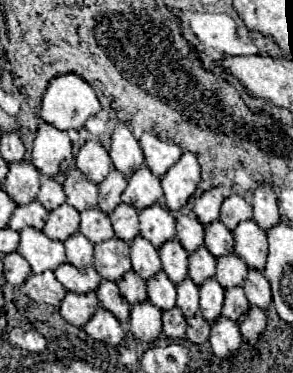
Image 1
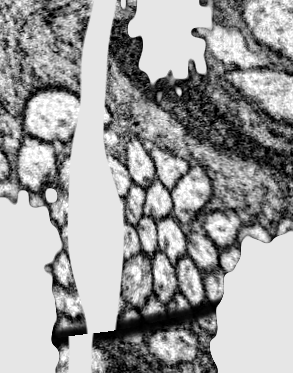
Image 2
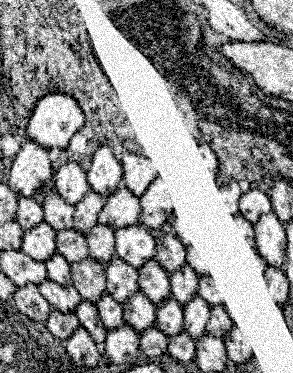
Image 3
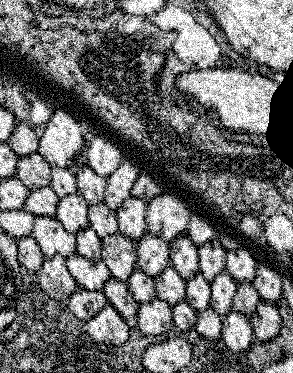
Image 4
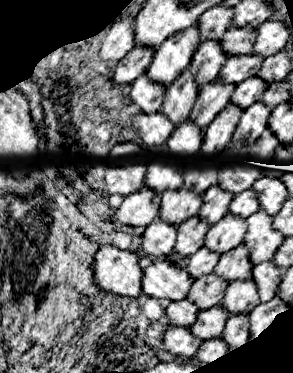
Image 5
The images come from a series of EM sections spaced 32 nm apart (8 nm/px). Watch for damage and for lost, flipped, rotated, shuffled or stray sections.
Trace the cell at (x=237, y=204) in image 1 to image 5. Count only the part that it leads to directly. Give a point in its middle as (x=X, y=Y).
(x=148, y=95)

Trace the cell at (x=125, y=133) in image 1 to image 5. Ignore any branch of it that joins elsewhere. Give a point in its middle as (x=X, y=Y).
(x=139, y=208)

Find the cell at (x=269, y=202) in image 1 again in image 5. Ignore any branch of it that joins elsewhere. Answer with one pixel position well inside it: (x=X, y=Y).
(x=127, y=69)

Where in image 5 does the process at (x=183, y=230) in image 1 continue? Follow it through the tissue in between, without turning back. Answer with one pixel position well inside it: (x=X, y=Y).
(x=186, y=140)

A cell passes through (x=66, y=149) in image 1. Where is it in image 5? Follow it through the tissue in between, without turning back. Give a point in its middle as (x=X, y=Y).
(x=169, y=281)

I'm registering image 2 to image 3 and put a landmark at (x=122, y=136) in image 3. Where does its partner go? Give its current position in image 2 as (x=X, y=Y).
(x=149, y=134)

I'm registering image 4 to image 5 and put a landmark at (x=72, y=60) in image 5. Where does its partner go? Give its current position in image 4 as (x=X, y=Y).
(x=292, y=191)

